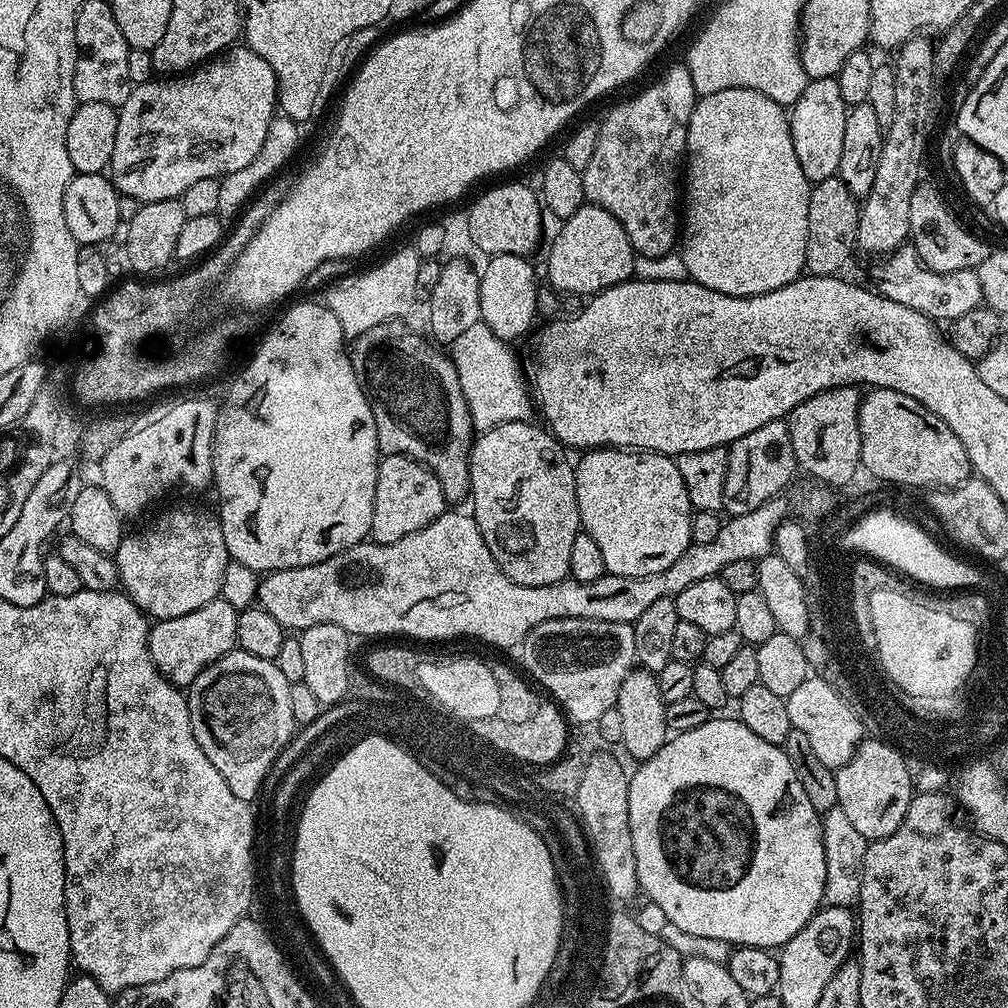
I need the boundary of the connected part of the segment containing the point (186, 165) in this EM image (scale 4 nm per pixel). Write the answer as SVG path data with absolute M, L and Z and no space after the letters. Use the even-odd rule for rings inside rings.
M233 46L223 54L195 67L190 72L173 75L171 78L153 78L145 84L135 85L126 98L126 102L118 108L118 134L114 137L114 154L110 165L112 185L121 196L129 196L140 201L141 205L152 202L162 202L163 199L177 199L194 182L202 178L223 178L234 170L242 170L242 166L250 166L254 158L258 158L258 150L262 150L262 142L266 142L266 130L270 130L270 122L277 115L278 101L276 99L276 75L270 70L270 64L258 54L254 54L247 46Z

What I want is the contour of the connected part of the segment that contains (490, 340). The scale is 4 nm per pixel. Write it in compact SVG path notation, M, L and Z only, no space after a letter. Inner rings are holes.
M483 321L474 323L450 343L452 364L458 370L459 384L470 410L473 429L488 432L506 422L529 421L534 400L520 366L505 341L498 339Z

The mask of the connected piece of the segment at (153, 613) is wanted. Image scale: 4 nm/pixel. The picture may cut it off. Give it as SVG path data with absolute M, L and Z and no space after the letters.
M164 512L149 528L125 534L114 559L120 575L119 587L145 616L157 621L182 618L182 614L191 614L206 606L206 602L217 599L222 590L222 574L226 574L230 557L226 538L222 538L222 526L213 513L211 516L208 512Z

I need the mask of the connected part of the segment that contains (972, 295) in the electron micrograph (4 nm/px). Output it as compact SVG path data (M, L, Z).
M901 246L879 260L882 261L872 268L875 291L894 302L902 302L902 306L910 306L910 310L918 310L918 314L926 314L931 320L951 322L981 307L984 295L973 269L935 272L920 261L916 249L911 246Z

